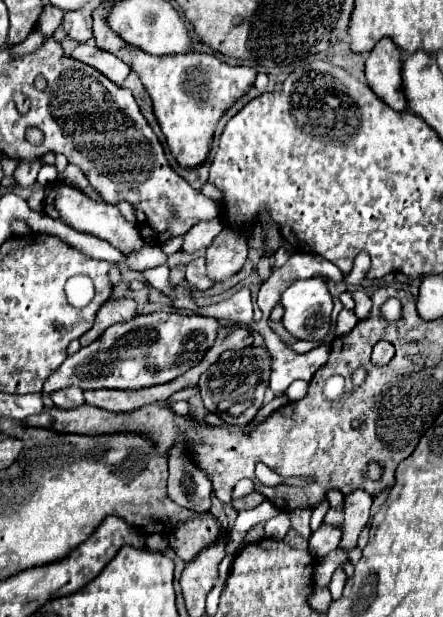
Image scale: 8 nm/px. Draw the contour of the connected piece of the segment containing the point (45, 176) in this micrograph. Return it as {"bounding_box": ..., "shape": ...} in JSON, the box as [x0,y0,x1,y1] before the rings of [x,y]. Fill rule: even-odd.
{"bounding_box":[37,164,59,186],"shape":[[[43,164],[41,170],[39,170],[37,182],[39,182],[41,186],[49,186],[49,184],[57,182],[57,176],[59,176],[59,172],[57,172],[57,168],[55,168],[53,164]]]}

